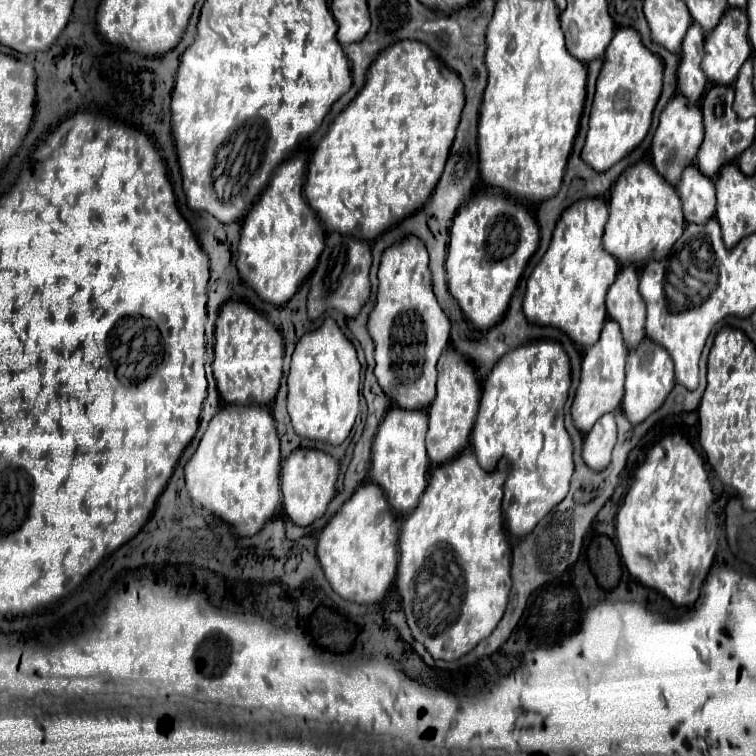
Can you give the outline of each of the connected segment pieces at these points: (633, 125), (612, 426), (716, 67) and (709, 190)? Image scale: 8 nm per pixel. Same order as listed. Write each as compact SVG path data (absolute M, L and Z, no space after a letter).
M619 28L611 44L607 46L607 56L597 78L595 98L589 114L587 140L581 158L597 172L609 170L615 162L625 158L635 146L641 144L649 126L653 108L663 88L663 62L643 48L639 32L635 28Z
M607 412L607 416L599 418L589 434L585 434L583 444L583 460L591 470L603 470L611 460L611 450L617 440L617 424L615 414Z
M729 8L715 30L705 38L703 72L713 84L733 84L739 68L751 54L747 38L747 16L739 8Z
M697 166L683 170L677 192L683 200L683 212L687 222L705 224L715 214L715 184L709 176L699 172Z

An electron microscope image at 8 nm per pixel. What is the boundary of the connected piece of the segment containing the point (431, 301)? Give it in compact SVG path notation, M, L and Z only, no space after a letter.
M405 236L401 242L389 246L381 256L381 266L377 272L377 298L371 306L367 318L367 332L375 344L375 376L383 392L391 398L393 404L401 408L423 408L431 404L435 398L435 380L437 380L437 360L441 352L447 348L451 324L445 316L439 300L433 292L433 276L427 260L427 248L415 240L415 236Z

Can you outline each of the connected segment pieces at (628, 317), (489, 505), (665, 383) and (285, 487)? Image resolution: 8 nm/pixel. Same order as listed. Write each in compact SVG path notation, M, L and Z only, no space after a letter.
M621 268L615 282L607 290L607 314L617 320L627 348L635 348L643 338L643 300L639 300L639 268Z
M465 450L461 452L455 460L449 460L447 464L439 464L439 468L431 470L429 476L429 484L417 504L417 508L403 520L401 524L401 536L399 536L399 568L397 568L397 588L403 600L403 610L407 616L407 624L413 632L413 636L425 644L425 648L431 652L433 658L441 658L441 660L459 660L461 656L465 656L471 648L475 648L481 640L485 640L493 628L497 626L497 622L503 618L505 606L507 606L507 598L509 598L509 590L511 590L511 548L509 548L509 540L507 540L507 532L505 532L505 522L503 522L503 512L501 512L501 498L503 498L503 472L491 472L491 476L487 476L487 472L483 472L475 460L475 452Z
M645 336L643 344L639 344L639 348L635 348L635 352L629 352L625 374L627 374L625 396L623 396L625 414L631 424L639 424L641 420L645 420L651 412L655 412L665 402L667 394L671 392L671 388L675 384L671 356L667 356L667 352L663 352L663 348L659 348Z
M297 448L285 460L281 468L281 492L283 510L299 526L307 526L325 514L327 504L335 496L335 484L339 476L339 462L327 452L313 448Z

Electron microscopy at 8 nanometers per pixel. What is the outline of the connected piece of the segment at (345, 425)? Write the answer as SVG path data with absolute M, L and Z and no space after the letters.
M329 316L325 322L301 336L291 358L287 378L287 410L295 434L309 440L341 444L359 414L361 396L361 362L351 340Z

